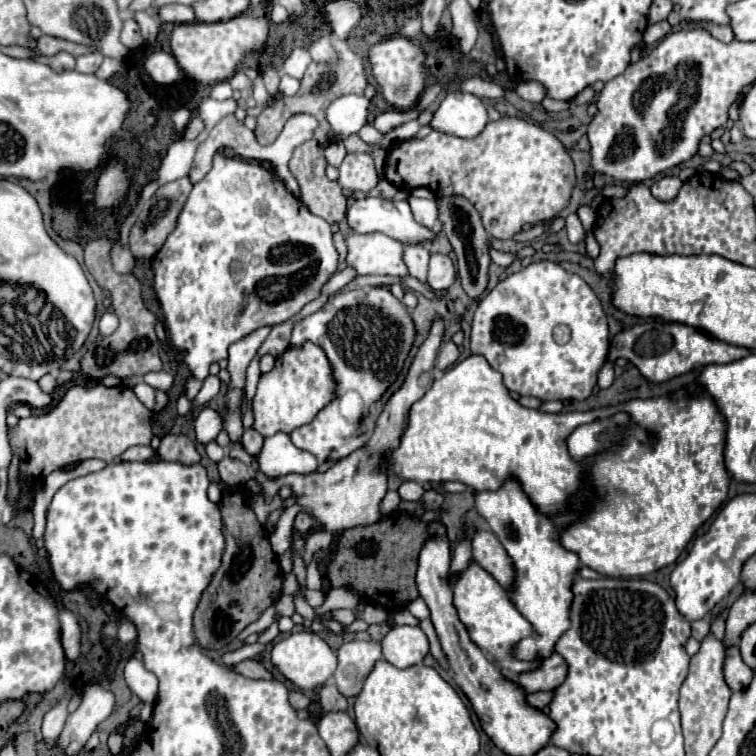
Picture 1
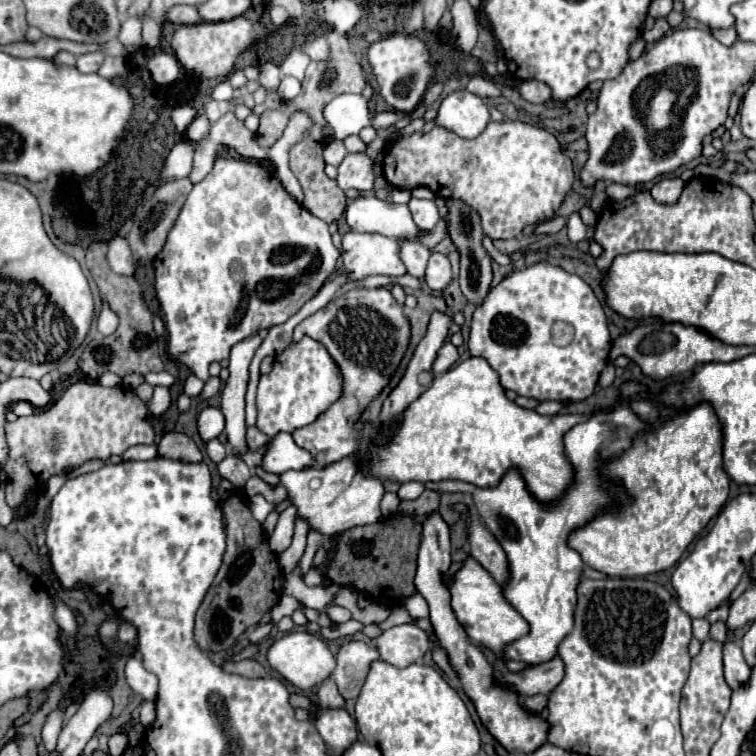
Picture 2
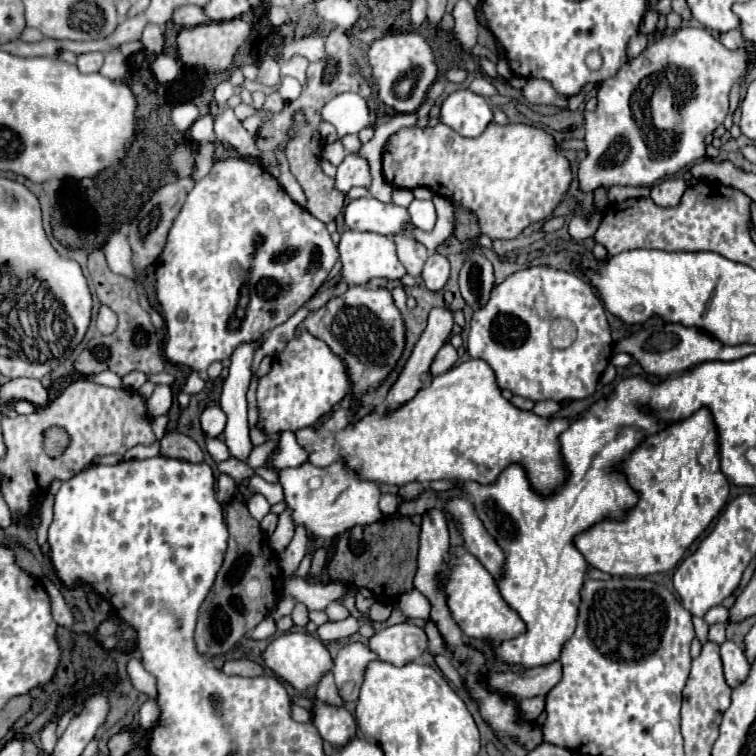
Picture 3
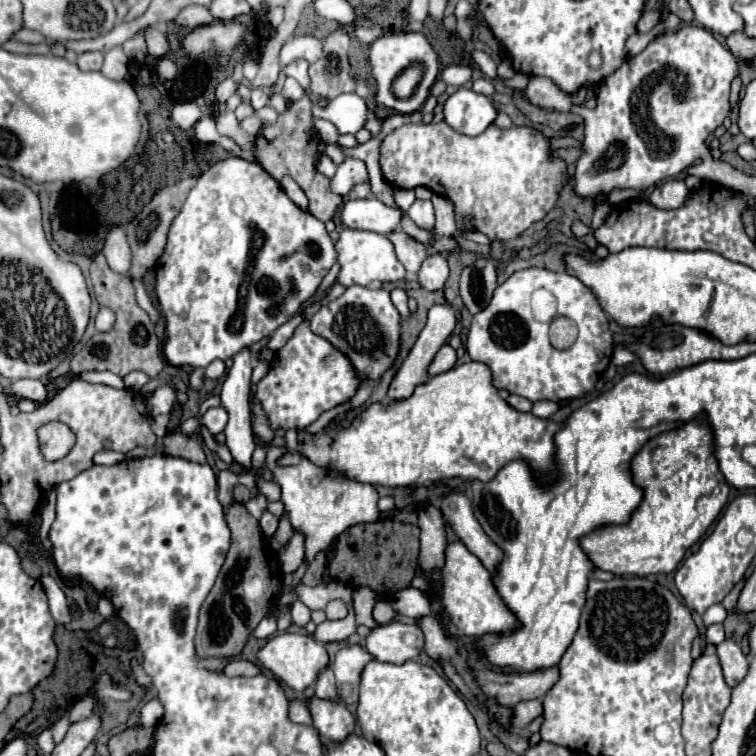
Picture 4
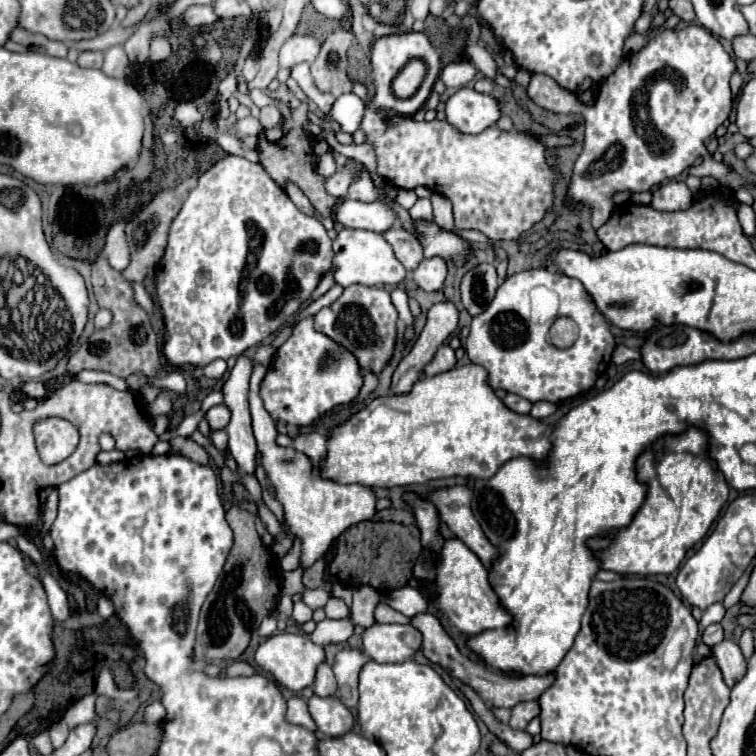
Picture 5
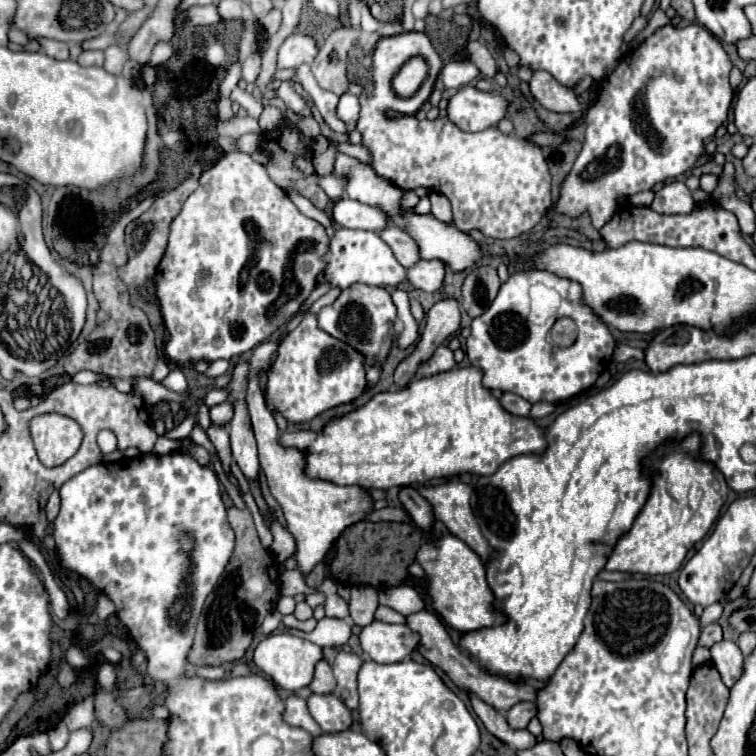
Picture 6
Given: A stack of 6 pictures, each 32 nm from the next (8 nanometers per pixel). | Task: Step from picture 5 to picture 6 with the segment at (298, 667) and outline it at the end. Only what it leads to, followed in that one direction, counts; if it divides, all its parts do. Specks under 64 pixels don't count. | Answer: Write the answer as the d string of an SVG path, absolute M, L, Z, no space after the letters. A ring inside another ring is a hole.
M276 632L266 636L258 648L254 650L254 664L274 680L276 686L286 688L290 692L296 692L304 686L308 686L314 678L314 668L322 660L322 648L312 644L310 640L304 640L300 636L288 634L288 632Z

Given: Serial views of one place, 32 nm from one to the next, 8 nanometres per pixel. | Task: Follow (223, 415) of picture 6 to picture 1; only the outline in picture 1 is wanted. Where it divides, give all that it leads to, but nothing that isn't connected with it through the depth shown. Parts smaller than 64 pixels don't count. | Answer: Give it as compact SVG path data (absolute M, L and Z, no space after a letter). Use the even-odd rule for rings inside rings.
M202 408L202 412L194 420L194 430L196 430L196 440L200 444L212 442L218 436L218 432L222 430L222 416L220 416L220 412L216 412L212 408Z

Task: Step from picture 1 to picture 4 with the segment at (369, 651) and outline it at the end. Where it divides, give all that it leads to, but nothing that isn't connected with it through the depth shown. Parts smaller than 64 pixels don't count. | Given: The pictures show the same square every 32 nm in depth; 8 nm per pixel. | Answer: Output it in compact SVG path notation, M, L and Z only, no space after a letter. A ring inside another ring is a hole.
M346 646L336 654L336 660L332 662L332 672L336 676L336 686L338 686L338 698L344 704L356 704L358 700L358 688L360 688L360 674L364 666L372 660L374 656L358 646Z

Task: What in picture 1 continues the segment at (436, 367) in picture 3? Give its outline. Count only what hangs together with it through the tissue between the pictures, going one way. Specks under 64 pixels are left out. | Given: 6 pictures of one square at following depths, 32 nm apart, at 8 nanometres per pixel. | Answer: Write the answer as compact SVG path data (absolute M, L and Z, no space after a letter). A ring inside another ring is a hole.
M448 340L446 344L442 344L440 352L438 352L438 358L436 358L436 368L438 370L446 370L448 366L452 366L456 360L458 360L460 352L458 352L458 346L456 346L456 356L454 356L454 342Z

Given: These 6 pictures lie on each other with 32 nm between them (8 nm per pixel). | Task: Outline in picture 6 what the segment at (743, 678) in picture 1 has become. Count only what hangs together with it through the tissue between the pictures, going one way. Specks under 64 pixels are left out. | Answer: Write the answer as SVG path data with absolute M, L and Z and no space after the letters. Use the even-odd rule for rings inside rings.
M722 640L710 648L712 652L712 662L718 668L724 684L728 688L734 686L734 682L742 676L744 672L744 656L736 642L732 640Z

